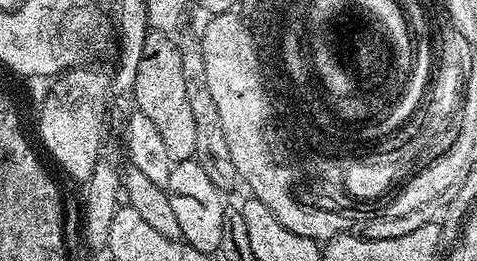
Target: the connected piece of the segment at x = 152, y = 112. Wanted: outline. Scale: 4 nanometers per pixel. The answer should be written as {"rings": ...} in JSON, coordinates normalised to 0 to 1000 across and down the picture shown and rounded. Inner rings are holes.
{"rings":[[[310,115],[304,142],[304,188],[296,199],[296,249],[287,261],[287,326],[283,330],[281,406],[329,490],[338,510],[338,540],[350,567],[354,602],[367,625],[403,605],[413,556],[409,467],[405,429],[396,421],[396,379],[367,379],[367,303],[350,295],[350,211],[338,195],[338,142],[329,119]],[[346,226],[346,241],[342,241]]]}

